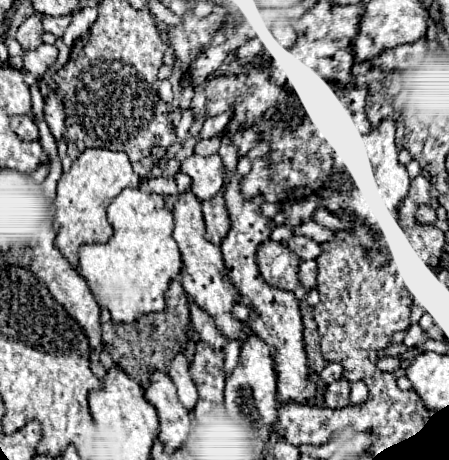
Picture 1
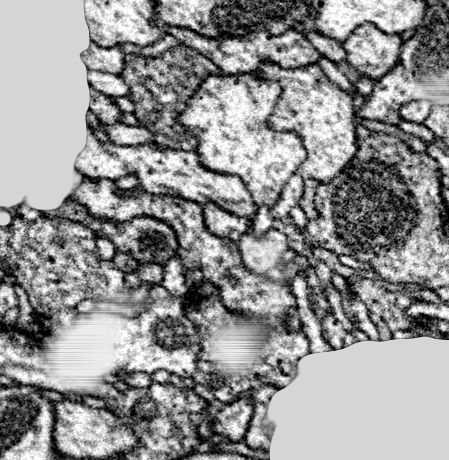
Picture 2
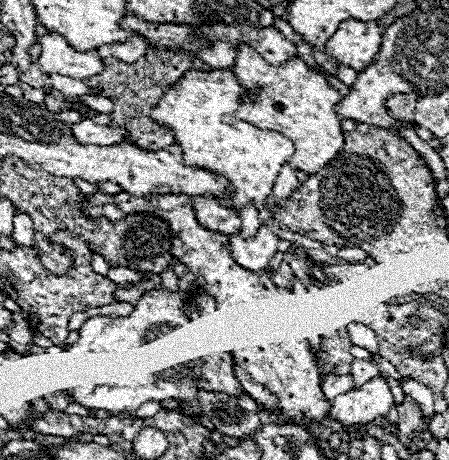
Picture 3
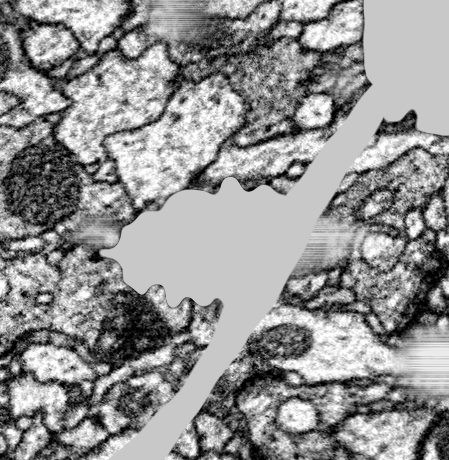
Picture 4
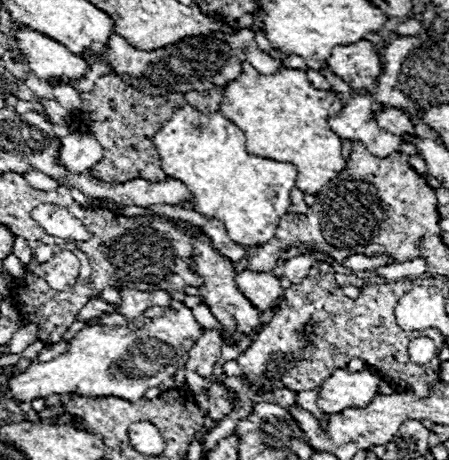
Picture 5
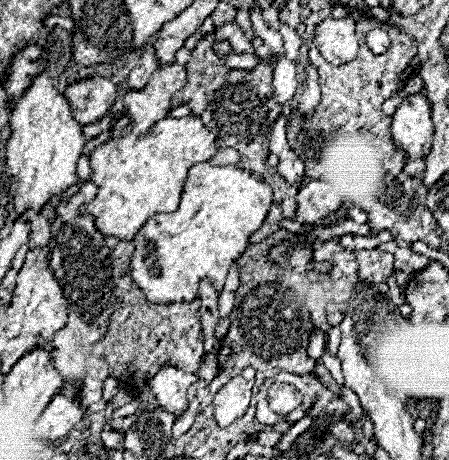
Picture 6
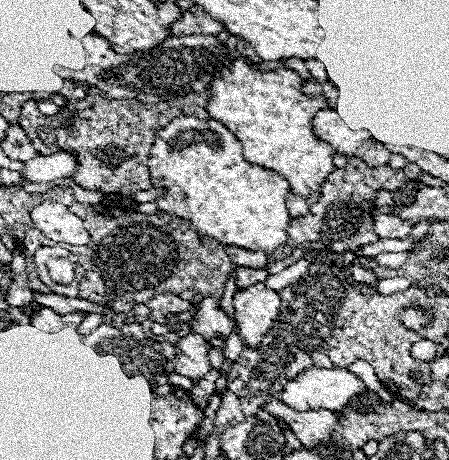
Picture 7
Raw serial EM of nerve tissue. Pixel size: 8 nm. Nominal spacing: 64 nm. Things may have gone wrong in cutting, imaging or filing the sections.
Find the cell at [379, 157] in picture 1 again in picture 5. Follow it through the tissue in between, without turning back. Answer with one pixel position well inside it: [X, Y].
[105, 361]

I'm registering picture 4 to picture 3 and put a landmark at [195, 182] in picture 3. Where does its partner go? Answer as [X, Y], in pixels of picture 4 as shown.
[204, 175]

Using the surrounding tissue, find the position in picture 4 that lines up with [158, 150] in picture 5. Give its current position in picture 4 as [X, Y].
[246, 118]

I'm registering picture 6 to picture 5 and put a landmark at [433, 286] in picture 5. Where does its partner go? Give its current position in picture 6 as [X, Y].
[313, 27]

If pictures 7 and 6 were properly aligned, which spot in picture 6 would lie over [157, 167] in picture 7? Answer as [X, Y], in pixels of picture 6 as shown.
[182, 298]

